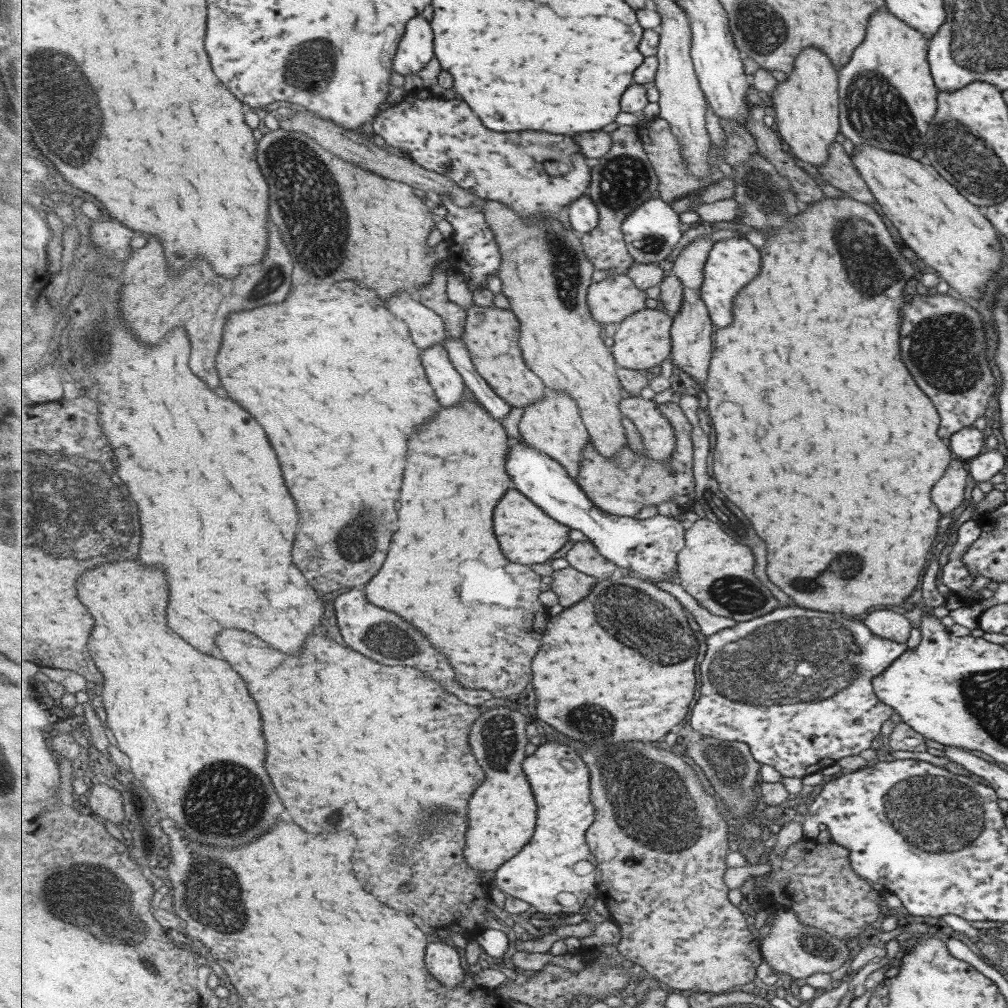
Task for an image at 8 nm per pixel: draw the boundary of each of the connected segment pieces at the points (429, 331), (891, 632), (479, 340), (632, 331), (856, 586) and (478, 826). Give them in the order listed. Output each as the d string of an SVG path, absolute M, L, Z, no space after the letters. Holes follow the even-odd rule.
M401 292L391 302L391 312L407 320L407 326L411 328L411 336L415 336L415 344L419 348L429 348L435 344L444 345L449 338L449 333L443 317L432 308L425 306L417 297Z
M884 609L869 611L862 623L875 636L898 643L905 643L911 630L909 621L902 614Z
M472 304L467 310L464 344L467 346L475 369L493 387L493 390L512 407L524 409L546 396L544 380L531 370L522 352L522 328L518 316L503 308Z
M662 307L657 309L646 308L635 312L629 318L620 323L614 345L610 348L614 354L615 361L623 368L646 372L649 368L655 370L674 351L672 340L672 326L674 326L673 315Z
M823 196L821 200L809 204L807 212L799 212L799 216L795 216L795 220L791 219L791 224L787 224L787 228L779 227L778 230L779 232L773 230L773 236L769 236L765 248L761 250L763 252L763 276L759 276L759 280L755 280L755 284L747 284L747 288L743 290L743 296L739 296L739 304L735 304L735 324L731 324L731 328L716 329L715 360L711 362L711 376L709 376L709 384L707 384L707 394L711 398L709 414L713 418L713 426L715 426L715 434L717 434L715 476L721 484L721 490L739 508L745 510L745 514L747 514L747 518L751 518L757 534L769 544L767 574L783 592L787 592L789 596L795 598L793 600L795 606L817 612L841 612L842 616L850 618L864 613L867 608L873 608L873 606L889 606L889 604L897 606L917 586L917 578L919 578L919 572L923 570L925 556L933 544L933 536L936 536L935 530L937 530L937 518L939 518L937 508L931 504L929 490L931 490L933 482L939 480L943 470L949 466L953 454L935 434L937 424L939 424L939 416L937 416L935 408L931 406L929 398L915 386L913 378L909 376L909 372L905 370L905 366L899 360L899 306L903 304L901 292L909 278L917 276L917 269L899 253L899 248L893 244L891 235L885 230L885 226L881 224L881 220L873 212L873 208L847 196L837 198ZM831 468L835 468L837 472L831 474ZM801 486L811 486L811 488L805 488L805 492L807 492L805 496L809 496L809 504L803 504L797 500L803 490ZM803 518L813 518L813 520L807 524L807 522L801 522ZM787 542L811 544L811 546L795 546L795 552L797 554L805 552L807 560L785 560L785 550L781 550L779 544L787 544ZM843 562L851 570L851 578L843 580L845 586L849 584L847 596L845 596L845 588L843 590L829 588L829 590L835 590L831 598L811 598L811 592L819 590L819 586L813 584L807 588L805 586L799 588L799 580L803 576L813 578L821 570L825 570L827 564L831 564L831 568L827 568L827 572L822 572L819 580L831 580L831 576L843 576Z
M507 704L484 710L481 718L476 720L471 729L472 752L485 769L487 778L471 798L471 832L467 832L469 844L467 844L466 863L470 864L471 868L487 873L488 877L494 877L495 872L506 862L523 851L523 848L531 843L537 828L535 824L537 824L538 801L522 765L527 758L525 746L530 737L525 730L527 724L527 718L517 711L515 705Z

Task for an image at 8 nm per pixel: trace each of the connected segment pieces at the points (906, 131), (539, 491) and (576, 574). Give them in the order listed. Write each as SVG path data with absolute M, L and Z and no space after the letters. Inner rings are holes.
M885 8L879 9L871 20L867 20L863 44L855 48L849 62L843 66L843 70L839 70L840 127L844 138L851 140L854 146L869 144L911 159L923 158L927 124L934 118L938 93L926 59L927 45L925 36L902 23Z
M511 440L507 468L517 489L541 506L551 518L584 532L598 551L619 567L663 582L681 582L677 568L679 553L686 547L688 524L684 519L679 521L673 517L655 515L639 520L605 512L587 496L578 480L558 460L539 452L528 443L523 445ZM674 573L677 573L677 580Z
M571 566L553 572L552 577L547 581L550 588L558 597L558 602L569 608L581 603L592 592L597 583L594 576L581 572Z

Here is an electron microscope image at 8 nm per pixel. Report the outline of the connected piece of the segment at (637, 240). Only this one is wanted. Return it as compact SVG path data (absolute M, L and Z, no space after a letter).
M654 198L644 202L632 211L622 224L622 231L631 256L635 262L643 264L658 263L665 260L671 254L671 250L675 250L677 244L683 240L683 230L679 228L681 228L679 214L675 212L673 206L670 206L662 198Z

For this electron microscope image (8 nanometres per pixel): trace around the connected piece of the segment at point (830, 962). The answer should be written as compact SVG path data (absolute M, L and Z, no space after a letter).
M789 909L776 910L770 933L761 941L765 963L776 973L784 972L798 982L815 972L842 970L844 962L849 960L849 949L841 938L800 923L796 914Z

